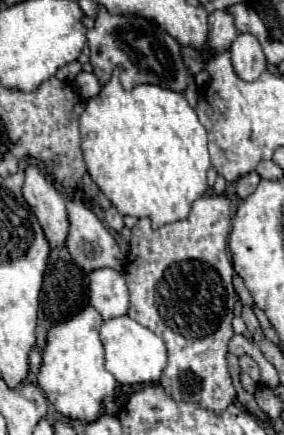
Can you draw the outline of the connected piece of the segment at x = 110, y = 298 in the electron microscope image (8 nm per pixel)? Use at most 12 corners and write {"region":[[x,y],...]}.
{"region":[[119,271],[89,273],[89,303],[103,319],[125,315],[129,293]]}

